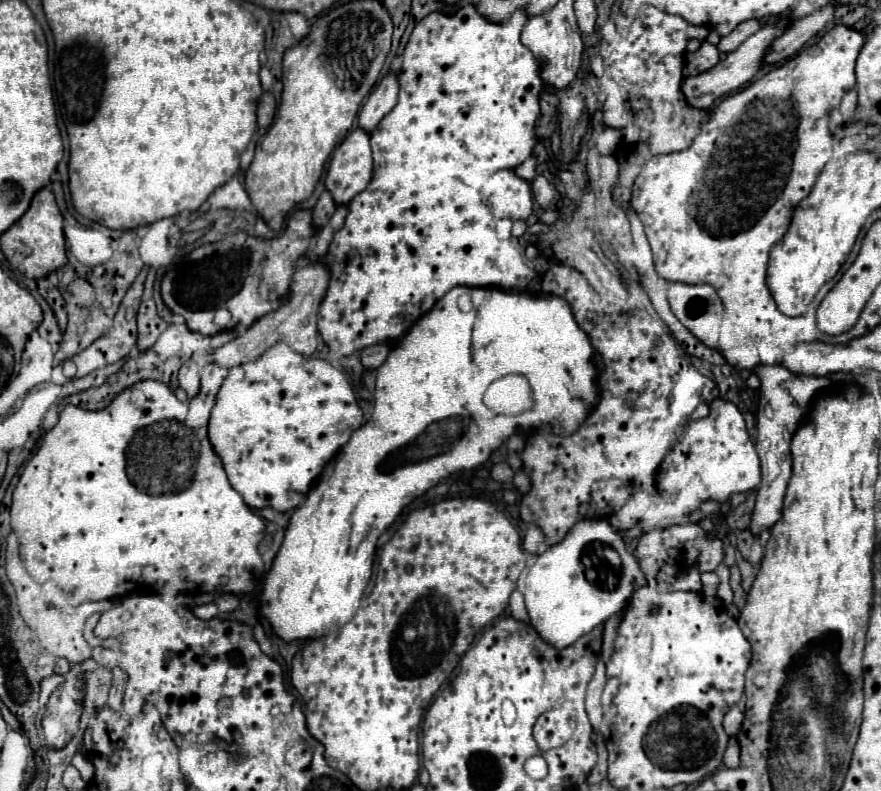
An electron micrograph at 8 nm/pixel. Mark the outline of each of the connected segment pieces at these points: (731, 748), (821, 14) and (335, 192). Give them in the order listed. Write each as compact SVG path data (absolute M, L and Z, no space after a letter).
M736 738L728 740L728 748L724 752L724 760L722 762L728 768L738 768L742 764L742 760L740 760L740 744L738 744Z
M824 6L824 10L816 10L816 14L810 14L808 18L800 18L800 22L794 22L780 36L776 36L772 40L764 62L778 64L786 58L792 58L806 46L806 42L810 38L814 38L816 34L826 30L826 26L832 18L834 18L832 6Z
M354 130L332 154L326 172L326 190L334 202L346 206L358 192L362 192L372 178L372 150L368 134Z

